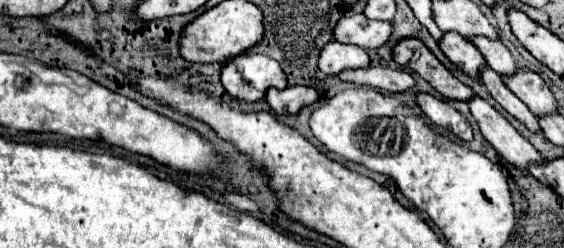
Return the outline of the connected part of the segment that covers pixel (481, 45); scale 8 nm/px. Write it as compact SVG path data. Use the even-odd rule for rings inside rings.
M471 36L469 42L475 44L475 48L483 54L487 66L493 68L497 74L509 76L517 70L517 64L515 64L511 52L503 46L501 40L491 40L485 36Z

